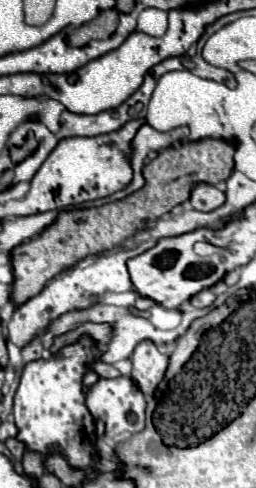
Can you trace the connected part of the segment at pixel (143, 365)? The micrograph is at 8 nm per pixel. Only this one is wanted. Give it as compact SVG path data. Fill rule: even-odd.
M144 340L142 344L136 346L130 360L132 360L130 376L146 396L152 396L168 368L168 354L162 354L154 342Z

